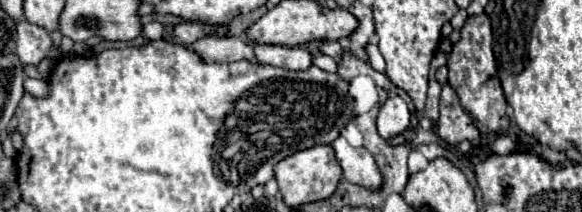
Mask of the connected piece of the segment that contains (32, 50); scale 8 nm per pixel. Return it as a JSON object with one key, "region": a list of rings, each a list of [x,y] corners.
{"region":[[[17,21],[17,55],[25,65],[37,65],[47,57],[51,37],[43,27],[29,21]]]}

